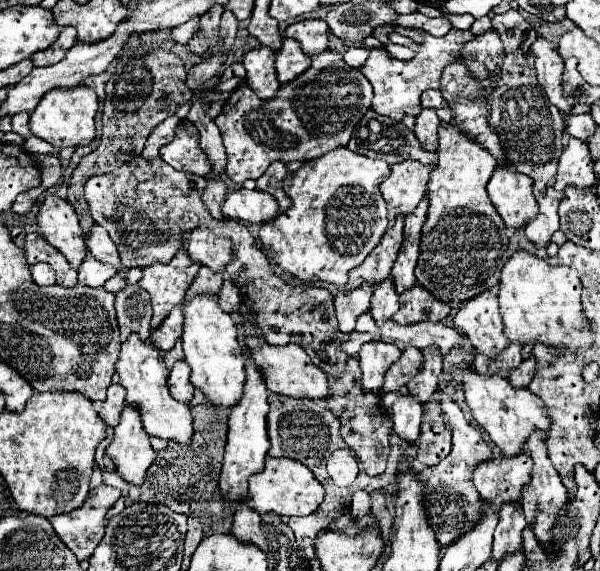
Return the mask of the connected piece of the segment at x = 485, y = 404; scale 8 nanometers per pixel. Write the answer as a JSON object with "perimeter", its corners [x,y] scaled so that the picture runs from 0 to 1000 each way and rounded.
{"perimeter":[[[775,648],[775,701],[792,732],[792,739],[815,760],[815,767],[828,778],[835,799],[855,802],[875,792],[875,778],[885,757],[902,753],[915,767],[918,732],[912,725],[902,697],[888,694],[878,680],[858,683],[848,665],[835,658],[802,658],[792,648]]]}

